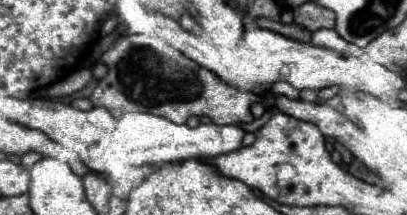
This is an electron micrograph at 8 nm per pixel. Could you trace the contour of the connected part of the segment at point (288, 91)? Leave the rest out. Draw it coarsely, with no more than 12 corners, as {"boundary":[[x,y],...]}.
{"boundary":[[286,81],[270,87],[272,95],[300,99],[300,91]]}

